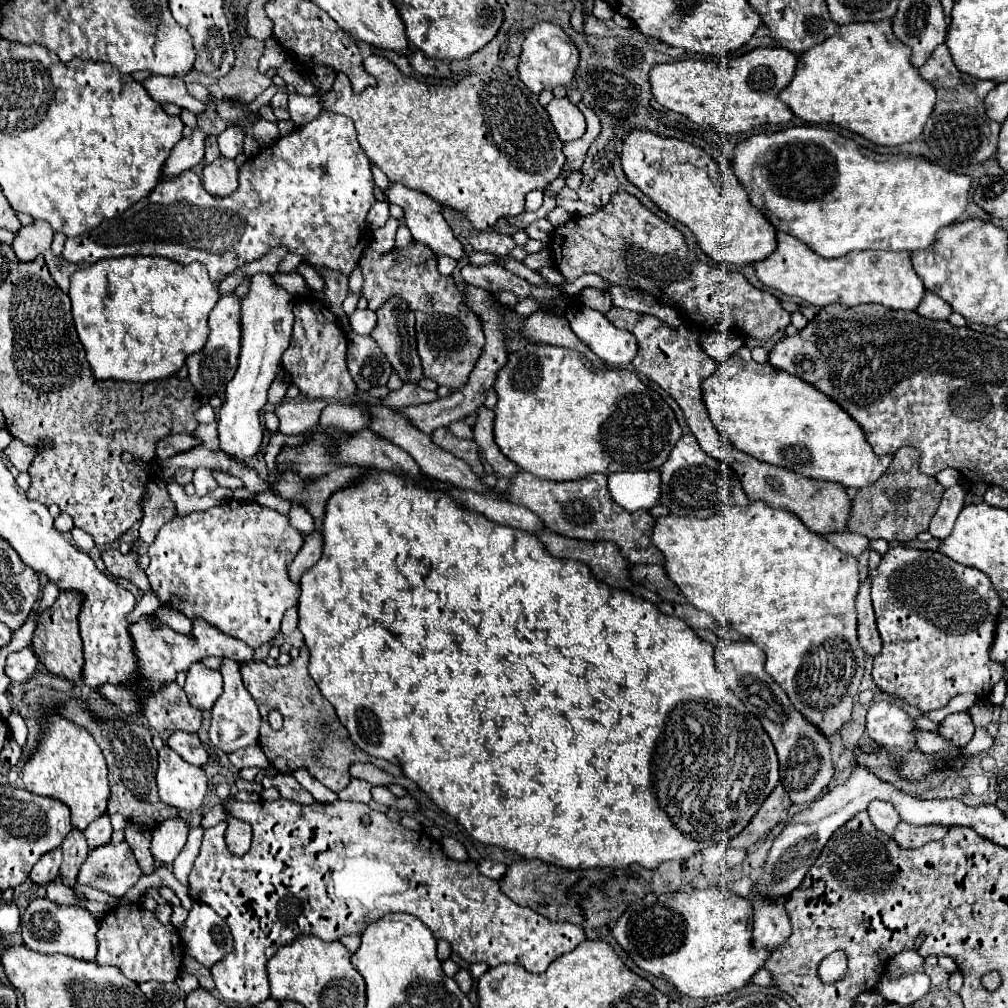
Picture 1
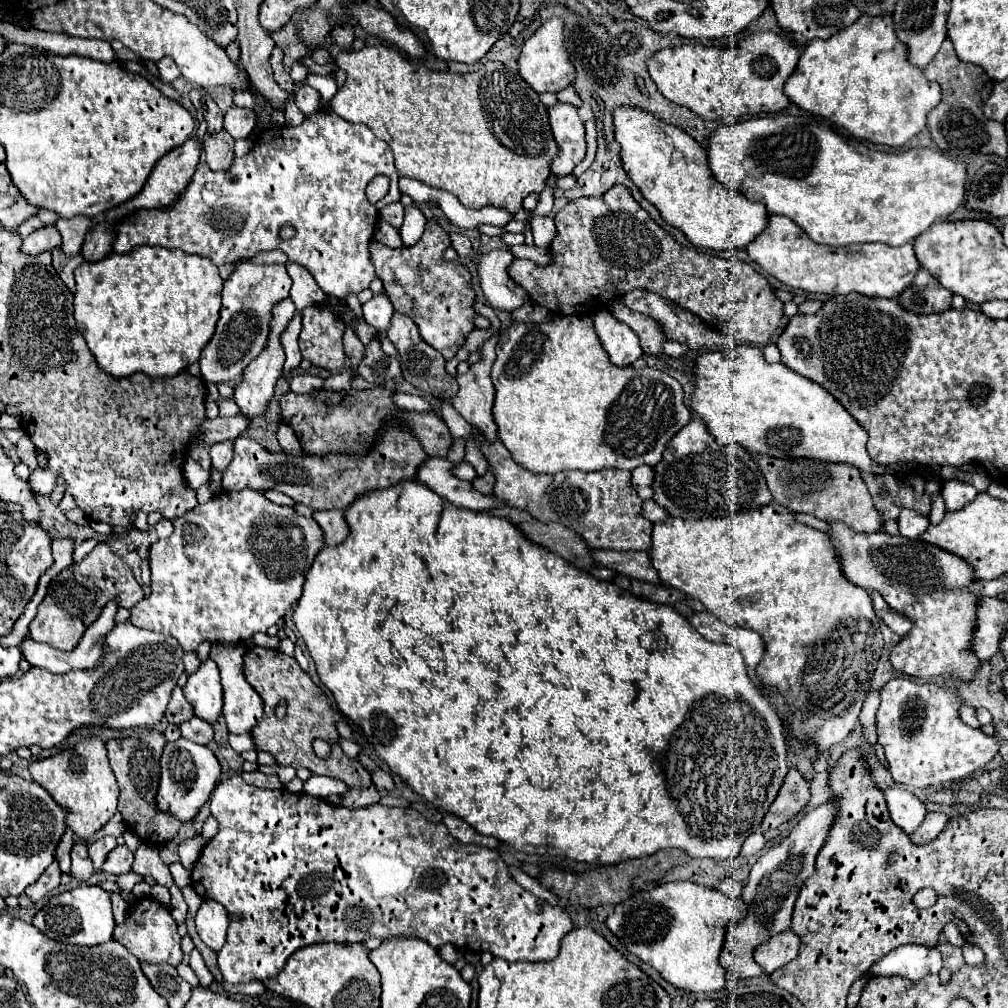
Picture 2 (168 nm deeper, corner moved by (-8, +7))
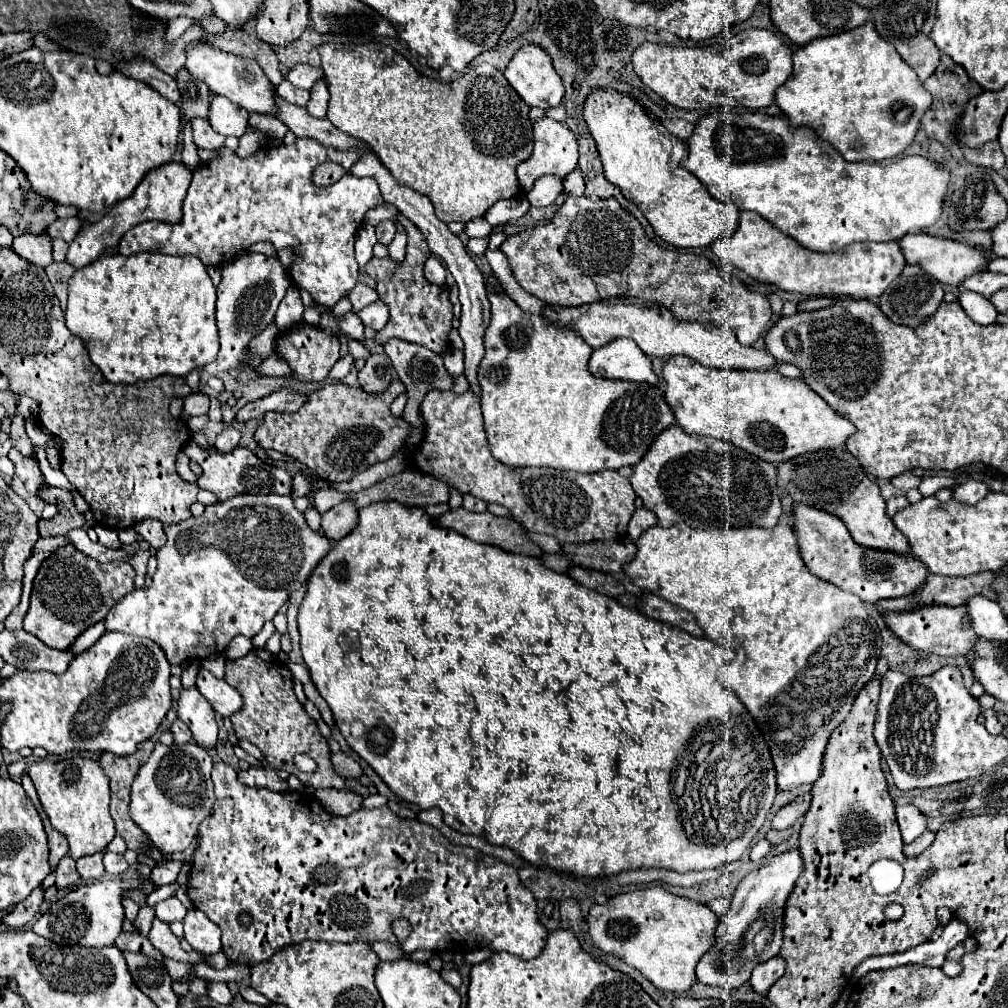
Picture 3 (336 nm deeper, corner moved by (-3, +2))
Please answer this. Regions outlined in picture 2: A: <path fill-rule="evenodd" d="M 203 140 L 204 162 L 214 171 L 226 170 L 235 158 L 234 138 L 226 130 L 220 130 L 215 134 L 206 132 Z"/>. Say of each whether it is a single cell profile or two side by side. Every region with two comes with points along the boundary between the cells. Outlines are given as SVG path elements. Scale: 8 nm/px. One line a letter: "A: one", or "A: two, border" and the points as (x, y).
A: one

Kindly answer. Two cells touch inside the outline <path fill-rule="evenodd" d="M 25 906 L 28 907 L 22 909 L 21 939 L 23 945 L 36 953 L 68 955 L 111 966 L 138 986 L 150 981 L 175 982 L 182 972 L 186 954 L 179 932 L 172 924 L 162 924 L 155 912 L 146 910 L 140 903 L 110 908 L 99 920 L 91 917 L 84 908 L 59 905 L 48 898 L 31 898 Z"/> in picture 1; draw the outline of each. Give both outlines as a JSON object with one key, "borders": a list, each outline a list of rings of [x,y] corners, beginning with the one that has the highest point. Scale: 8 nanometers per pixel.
{"borders":[[[[31,898],[25,903],[26,910],[23,907],[21,917],[21,936],[23,945],[36,953],[61,954],[81,959],[82,961],[95,962],[98,942],[97,929],[99,920],[91,917],[84,908],[69,905],[59,905],[49,901],[48,898]]],[[[140,903],[110,908],[110,911],[99,919],[96,937],[96,964],[119,969],[119,973],[138,986],[150,981],[175,982],[178,974],[182,972],[186,954],[179,932],[172,924],[162,924],[155,912],[146,910]]]]}

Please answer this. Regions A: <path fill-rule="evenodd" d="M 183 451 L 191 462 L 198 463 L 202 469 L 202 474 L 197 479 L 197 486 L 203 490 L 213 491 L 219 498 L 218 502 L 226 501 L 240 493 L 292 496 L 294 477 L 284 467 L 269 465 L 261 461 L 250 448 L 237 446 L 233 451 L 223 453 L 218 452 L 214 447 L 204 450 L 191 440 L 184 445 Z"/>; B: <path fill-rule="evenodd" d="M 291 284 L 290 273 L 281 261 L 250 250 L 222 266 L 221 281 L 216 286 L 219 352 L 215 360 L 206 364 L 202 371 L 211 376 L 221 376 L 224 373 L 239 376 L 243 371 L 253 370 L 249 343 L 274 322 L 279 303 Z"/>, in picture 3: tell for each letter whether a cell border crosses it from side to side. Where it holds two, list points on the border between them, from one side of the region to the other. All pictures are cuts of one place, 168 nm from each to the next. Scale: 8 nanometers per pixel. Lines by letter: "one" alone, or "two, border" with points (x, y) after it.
A: one
B: one

